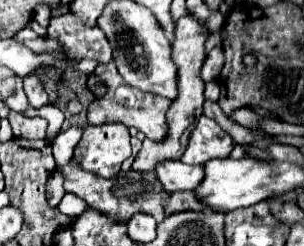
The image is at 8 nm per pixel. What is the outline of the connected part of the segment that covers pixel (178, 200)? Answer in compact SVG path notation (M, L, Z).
M175 192L169 196L167 204L165 204L165 214L175 214L175 212L185 212L185 210L207 210L205 204L199 204L199 198L195 198L193 192Z

